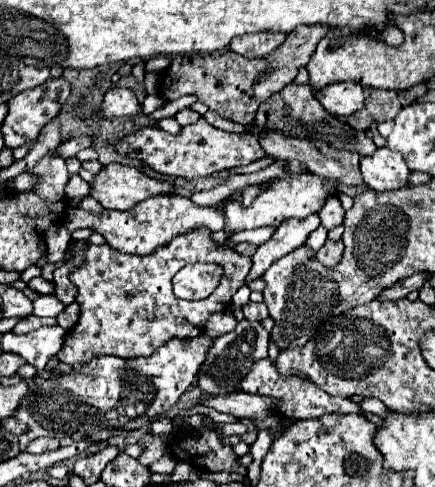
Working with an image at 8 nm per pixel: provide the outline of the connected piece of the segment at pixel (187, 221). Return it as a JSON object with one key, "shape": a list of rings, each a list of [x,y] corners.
{"shape":[[[165,194],[165,196],[157,196],[157,198],[147,198],[141,204],[137,204],[135,208],[123,210],[123,212],[105,210],[99,216],[93,216],[91,212],[85,212],[83,208],[75,208],[75,210],[69,213],[68,217],[66,227],[69,234],[79,230],[79,228],[93,228],[95,232],[105,236],[109,246],[117,248],[119,252],[137,254],[137,256],[145,256],[149,252],[153,252],[157,246],[169,242],[173,236],[179,236],[181,232],[187,232],[187,230],[197,228],[197,226],[207,226],[213,232],[225,228],[225,216],[219,210],[195,206],[189,198],[173,196],[173,194]]]}

